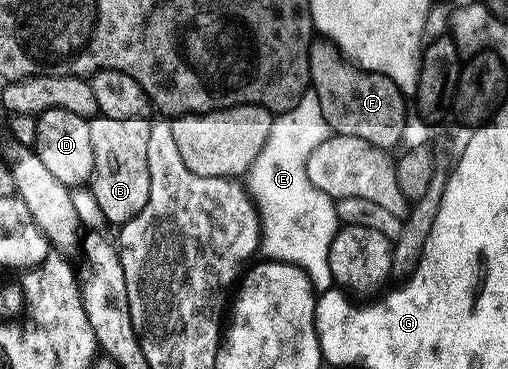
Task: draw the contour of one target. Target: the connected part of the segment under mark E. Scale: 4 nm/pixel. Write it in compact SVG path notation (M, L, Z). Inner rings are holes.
M309 90L294 109L279 112L273 118L270 137L266 137L266 145L251 168L252 190L264 206L268 261L300 267L307 273L316 293L331 291L334 287L328 254L330 241L334 241L338 230L338 220L334 200L313 185L307 165L310 153L318 149L329 134L326 117L322 117L322 105L318 105L318 97Z

